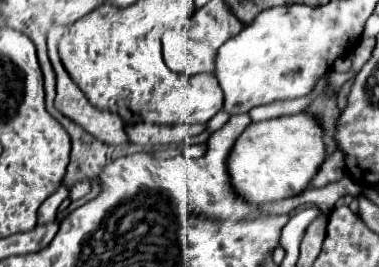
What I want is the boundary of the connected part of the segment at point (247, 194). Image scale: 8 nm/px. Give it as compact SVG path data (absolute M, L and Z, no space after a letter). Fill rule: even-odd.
M301 111L295 115L249 123L235 141L227 167L231 185L241 197L249 203L269 203L303 193L311 185L325 157L321 121L315 115Z

